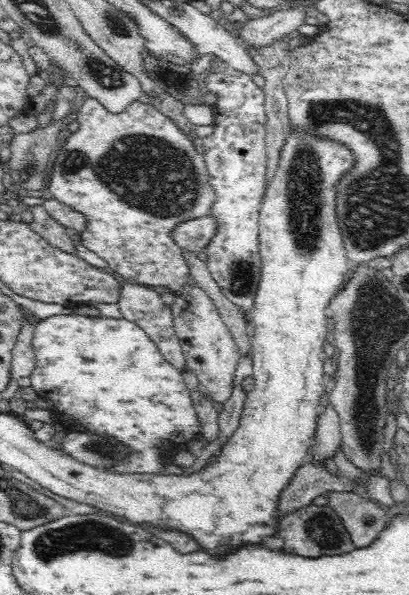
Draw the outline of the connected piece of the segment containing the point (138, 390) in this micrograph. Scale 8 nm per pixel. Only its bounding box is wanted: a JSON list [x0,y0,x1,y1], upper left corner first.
[28,312,197,472]

